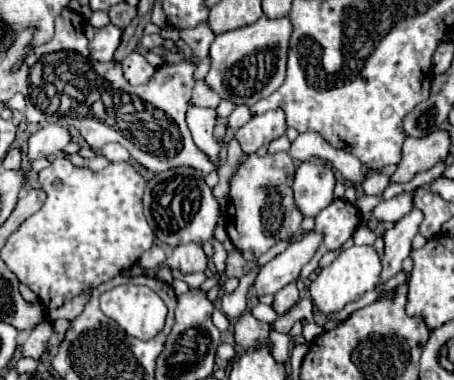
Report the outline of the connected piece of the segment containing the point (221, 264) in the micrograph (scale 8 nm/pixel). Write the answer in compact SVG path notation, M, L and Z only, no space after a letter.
M213 238L213 240L211 240L211 244L213 244L213 250L215 250L215 254L213 254L213 262L215 262L217 270L219 270L219 272L223 272L223 268L225 268L225 258L227 258L227 252L225 252L223 244L221 244L217 238Z

